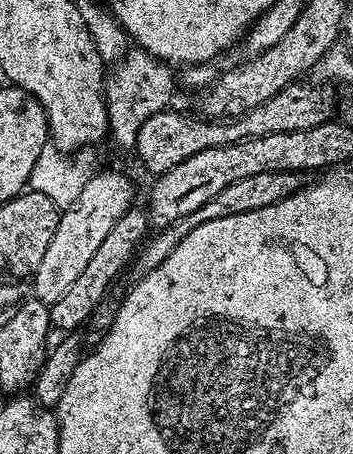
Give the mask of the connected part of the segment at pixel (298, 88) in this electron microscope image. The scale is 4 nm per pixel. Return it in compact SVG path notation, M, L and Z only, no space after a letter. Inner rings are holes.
M307 81L292 82L274 95L265 104L248 112L246 115L229 119L207 119L196 115L184 115L167 109L155 113L142 125L136 140L135 154L139 155L143 165L159 175L170 171L174 166L185 162L191 155L214 147L230 146L248 138L265 137L270 134L284 134L290 131L310 130L324 125L330 118L330 103L322 99L321 91Z

